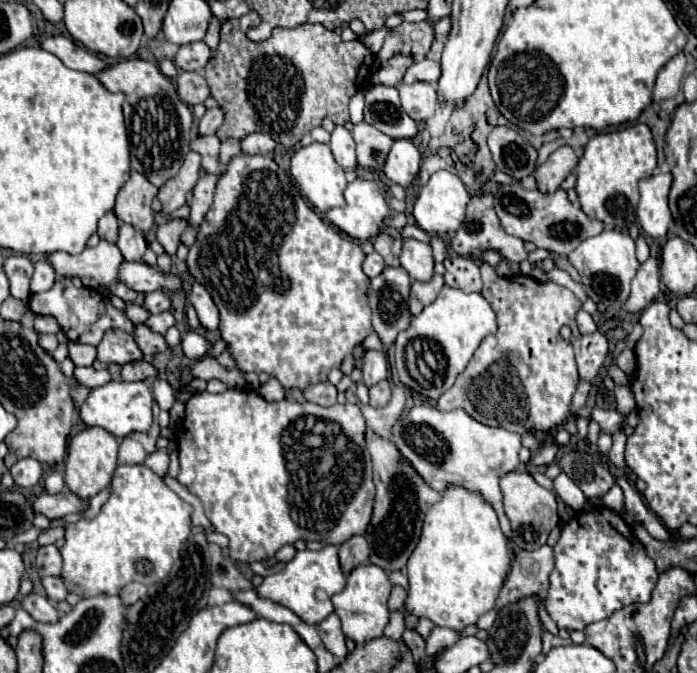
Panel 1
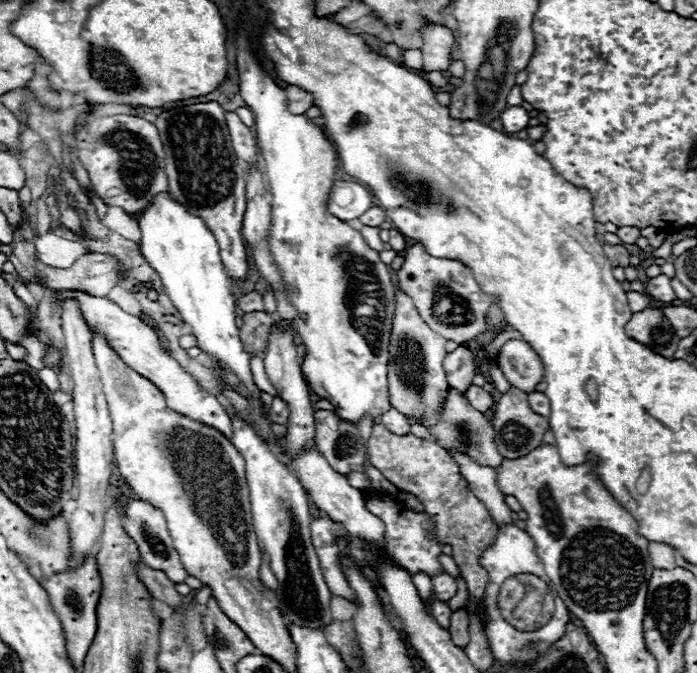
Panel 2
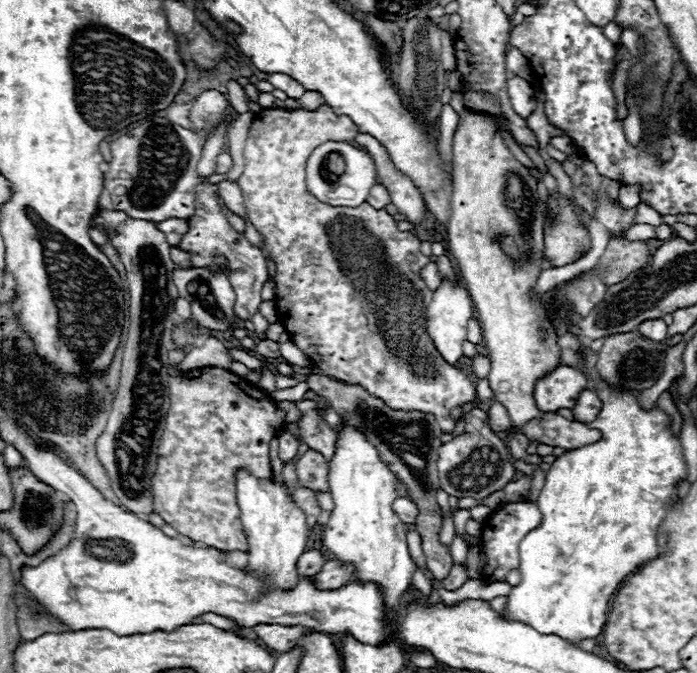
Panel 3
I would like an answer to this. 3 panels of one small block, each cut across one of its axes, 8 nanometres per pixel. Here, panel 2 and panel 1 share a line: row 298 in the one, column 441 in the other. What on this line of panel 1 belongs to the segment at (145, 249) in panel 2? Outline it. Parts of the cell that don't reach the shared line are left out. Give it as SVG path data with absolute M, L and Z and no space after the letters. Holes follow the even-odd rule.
M440 170L430 176L428 184L420 186L418 198L414 202L414 218L416 218L418 226L428 234L454 232L454 230L458 230L458 226L462 226L462 222L466 218L468 202L470 202L470 194L468 194L466 186L462 184L462 180L448 170Z

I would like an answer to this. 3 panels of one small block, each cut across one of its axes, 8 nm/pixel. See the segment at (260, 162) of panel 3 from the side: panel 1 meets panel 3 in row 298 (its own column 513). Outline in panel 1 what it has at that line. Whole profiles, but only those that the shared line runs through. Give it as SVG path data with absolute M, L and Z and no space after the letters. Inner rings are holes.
M480 264L482 270L482 296L490 302L492 310L498 318L498 332L492 336L486 336L480 344L480 348L474 352L474 358L466 366L466 370L458 376L454 386L446 390L438 402L438 410L466 410L474 420L486 424L486 426L500 426L510 432L546 432L556 424L562 424L566 420L572 420L572 396L578 386L578 370L574 360L574 350L568 342L560 338L560 326L568 324L572 328L574 336L580 336L576 326L576 312L580 310L582 302L564 286L558 286L554 282L538 282L530 276L510 276L500 278L496 276L494 268L490 264Z

